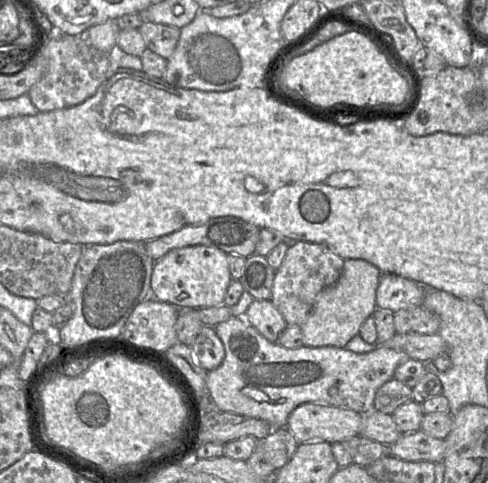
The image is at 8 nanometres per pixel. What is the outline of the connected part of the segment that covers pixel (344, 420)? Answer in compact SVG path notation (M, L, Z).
M305 403L295 408L287 428L299 444L347 442L360 435L365 415L329 404Z

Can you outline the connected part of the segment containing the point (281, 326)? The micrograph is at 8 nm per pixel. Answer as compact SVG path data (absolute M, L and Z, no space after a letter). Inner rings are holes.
M254 299L245 313L245 320L272 343L277 343L287 327L284 317L271 300Z

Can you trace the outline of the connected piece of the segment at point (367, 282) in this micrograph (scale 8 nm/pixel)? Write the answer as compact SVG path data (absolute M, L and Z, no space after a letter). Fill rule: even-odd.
M345 259L337 282L323 289L316 297L312 311L300 326L303 344L308 347L344 348L357 334L364 321L377 309L376 290L382 272L363 259Z

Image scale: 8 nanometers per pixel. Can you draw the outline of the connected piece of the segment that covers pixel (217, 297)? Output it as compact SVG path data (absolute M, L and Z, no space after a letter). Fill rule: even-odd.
M191 245L175 248L155 261L151 275L152 297L176 308L207 308L224 304L231 282L227 253L216 247Z

